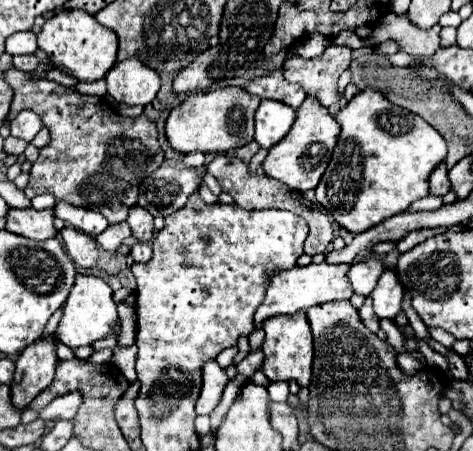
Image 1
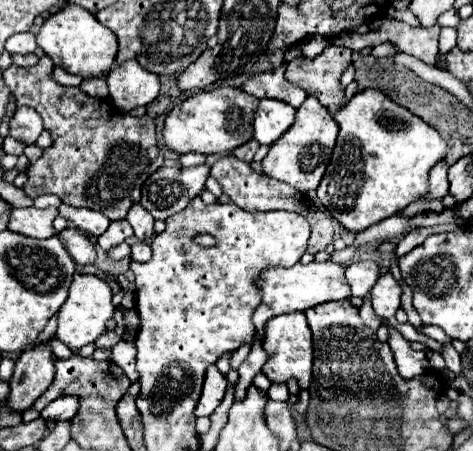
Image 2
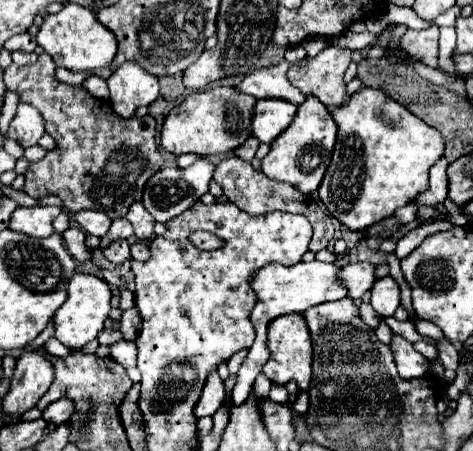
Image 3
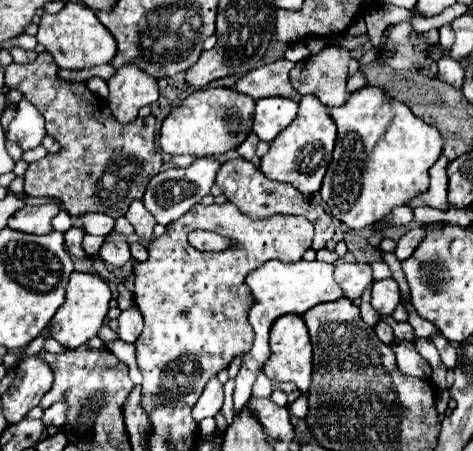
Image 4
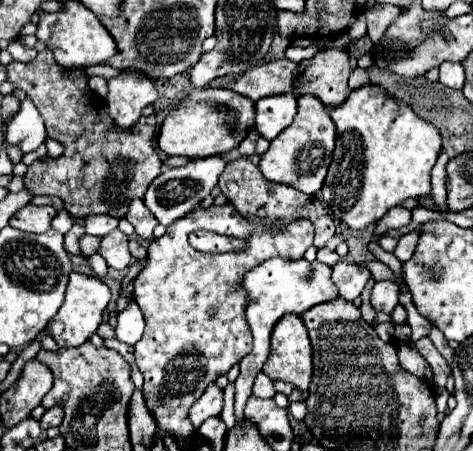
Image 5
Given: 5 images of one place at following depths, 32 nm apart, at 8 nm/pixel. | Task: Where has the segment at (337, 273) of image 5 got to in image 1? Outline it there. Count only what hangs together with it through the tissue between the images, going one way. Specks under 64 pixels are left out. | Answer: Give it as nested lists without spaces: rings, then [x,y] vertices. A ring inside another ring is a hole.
[[[368,258],[368,260],[352,264],[348,278],[354,286],[354,292],[362,294],[362,296],[370,296],[372,288],[378,284],[378,278],[382,276],[382,272],[386,268],[388,266],[380,258]]]

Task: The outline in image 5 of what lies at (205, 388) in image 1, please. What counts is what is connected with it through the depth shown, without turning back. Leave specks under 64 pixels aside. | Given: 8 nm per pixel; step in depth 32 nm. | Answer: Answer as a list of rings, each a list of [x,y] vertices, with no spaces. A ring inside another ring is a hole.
[[[210,382],[208,388],[204,390],[204,394],[190,408],[190,418],[192,418],[194,428],[200,428],[200,424],[206,418],[218,416],[220,410],[222,410],[222,390],[216,382]]]

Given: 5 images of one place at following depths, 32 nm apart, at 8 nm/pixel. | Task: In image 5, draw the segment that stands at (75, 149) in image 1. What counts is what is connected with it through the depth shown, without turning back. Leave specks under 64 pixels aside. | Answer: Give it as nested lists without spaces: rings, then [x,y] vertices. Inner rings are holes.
[[[48,50],[28,64],[10,62],[6,80],[26,92],[40,110],[48,136],[64,146],[62,156],[44,158],[28,166],[24,184],[32,196],[58,196],[64,202],[64,210],[74,218],[88,214],[126,216],[130,202],[142,198],[148,184],[162,172],[162,160],[152,142],[154,116],[142,116],[132,128],[118,128],[106,110],[106,102],[88,88],[88,78],[82,76],[82,70],[64,76],[64,68],[54,62]]]

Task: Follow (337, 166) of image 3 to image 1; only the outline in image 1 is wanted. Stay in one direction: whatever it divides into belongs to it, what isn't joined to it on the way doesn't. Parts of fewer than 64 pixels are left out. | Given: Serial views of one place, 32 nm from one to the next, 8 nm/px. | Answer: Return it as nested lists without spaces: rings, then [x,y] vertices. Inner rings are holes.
[[[376,90],[358,92],[346,108],[336,114],[342,132],[338,136],[338,144],[332,152],[332,160],[316,188],[316,200],[328,210],[334,220],[352,234],[366,232],[368,228],[384,222],[390,216],[406,212],[410,204],[418,198],[430,194],[430,174],[446,160],[446,142],[444,138],[420,116],[402,110],[400,106],[390,104]]]

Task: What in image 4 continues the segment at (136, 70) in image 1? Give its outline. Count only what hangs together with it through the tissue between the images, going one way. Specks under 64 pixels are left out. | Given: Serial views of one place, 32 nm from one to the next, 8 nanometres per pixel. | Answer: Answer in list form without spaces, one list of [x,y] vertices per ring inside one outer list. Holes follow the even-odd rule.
[[[124,64],[118,68],[116,74],[108,80],[108,88],[108,104],[120,122],[132,122],[142,106],[158,100],[156,78],[148,76],[136,64]]]

